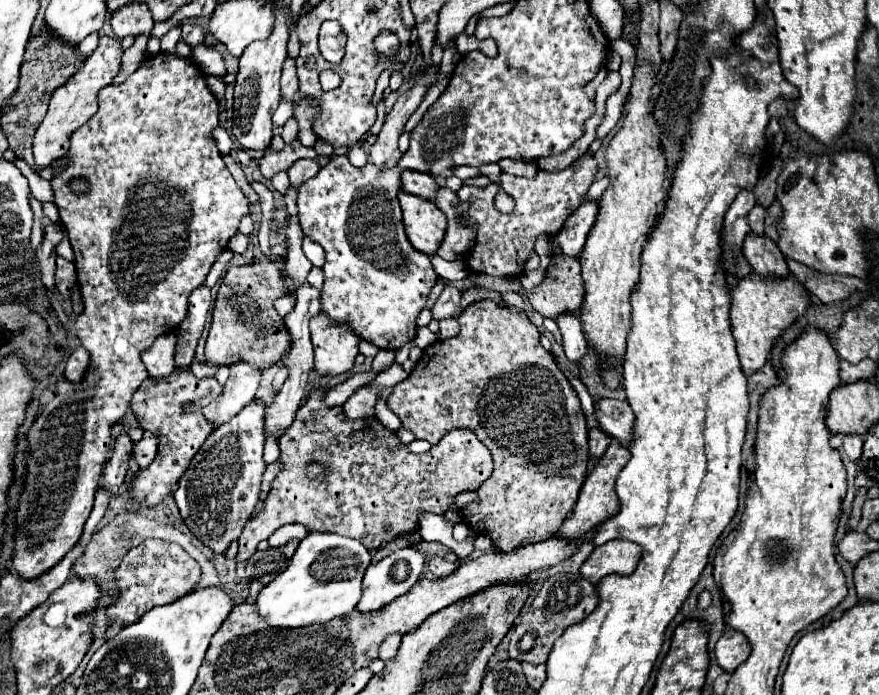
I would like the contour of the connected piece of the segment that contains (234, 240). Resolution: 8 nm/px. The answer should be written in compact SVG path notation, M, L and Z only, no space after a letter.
M236 234L236 236L232 236L230 238L230 242L228 242L228 248L232 250L232 252L236 252L236 254L242 254L242 252L246 252L246 246L248 246L248 236L244 236L244 234Z

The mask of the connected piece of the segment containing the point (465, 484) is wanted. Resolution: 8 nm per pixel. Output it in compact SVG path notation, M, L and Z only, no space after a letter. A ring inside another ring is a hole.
M314 390L308 402L296 412L294 422L282 434L280 460L284 462L284 470L274 478L264 508L246 522L242 538L238 540L238 562L248 560L256 552L260 540L266 540L274 530L292 522L302 524L308 532L332 532L348 536L362 542L368 550L376 550L384 542L390 542L392 538L416 528L418 510L444 514L450 508L456 494L476 490L493 472L490 450L470 430L450 430L426 454L410 454L406 446L396 438L396 434L386 430L376 418L370 416L360 420L348 420L340 406L326 406L322 402L322 396L324 390ZM310 462L328 464L328 472L320 478L310 480L308 476L304 476L306 464Z

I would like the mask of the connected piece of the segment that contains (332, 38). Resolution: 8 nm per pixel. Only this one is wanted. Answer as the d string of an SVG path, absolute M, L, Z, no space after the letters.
M324 21L320 26L319 49L332 64L339 64L345 54L346 36L339 22Z

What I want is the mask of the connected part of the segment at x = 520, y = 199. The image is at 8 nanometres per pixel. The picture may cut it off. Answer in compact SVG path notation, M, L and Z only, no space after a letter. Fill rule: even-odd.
M584 152L576 162L572 162L564 170L538 170L534 178L510 176L506 172L500 174L500 182L490 182L486 188L462 186L456 196L464 204L470 202L468 210L460 214L460 220L466 222L476 232L474 246L464 258L464 264L478 274L500 276L500 278L516 278L524 272L524 264L534 252L534 244L542 234L556 236L568 216L580 206L586 196L590 184L598 174L598 160L594 154ZM498 190L506 190L516 200L516 208L512 214L502 214L494 208L494 196Z

